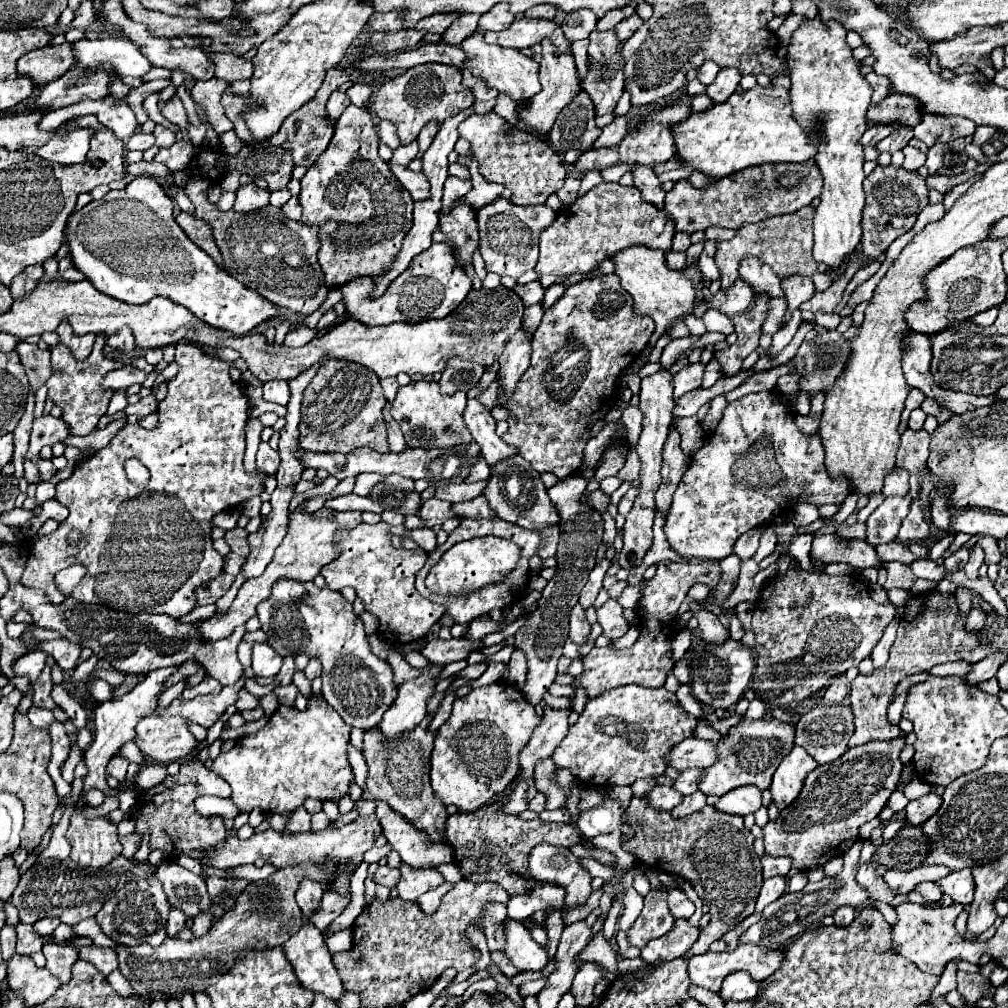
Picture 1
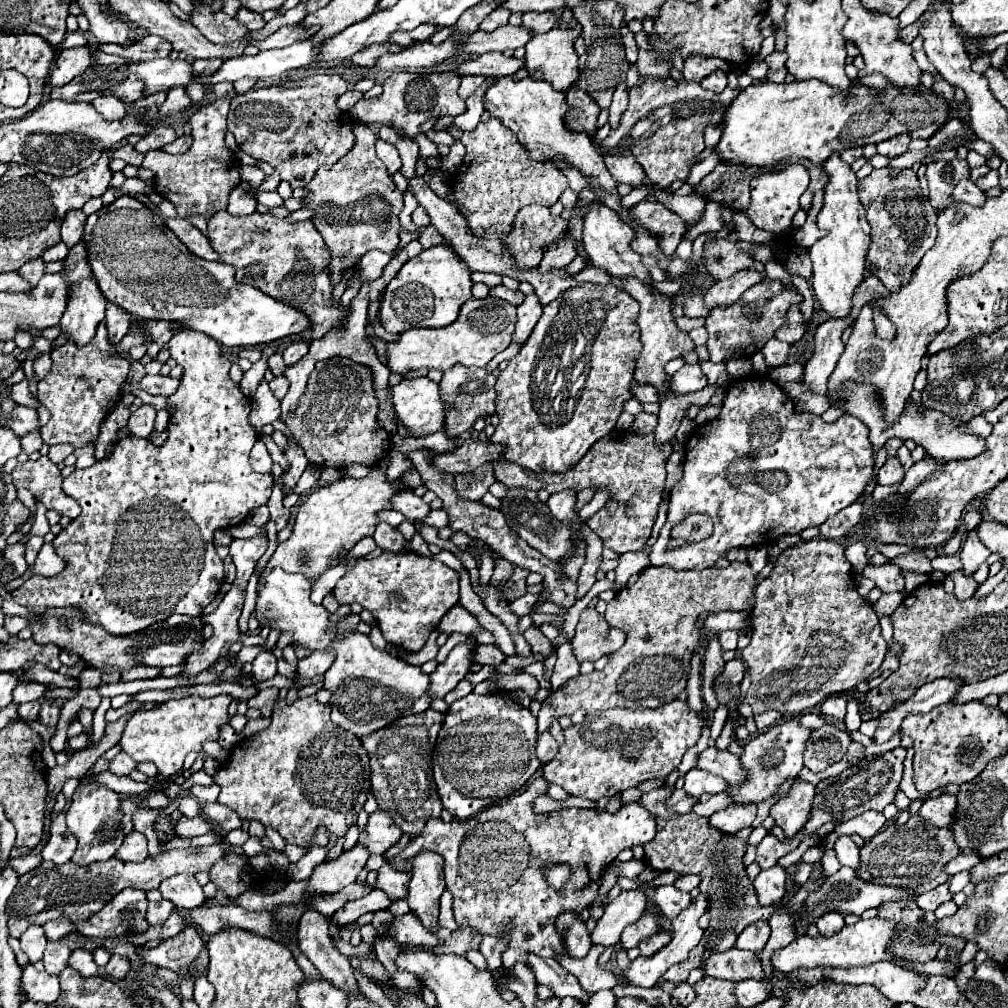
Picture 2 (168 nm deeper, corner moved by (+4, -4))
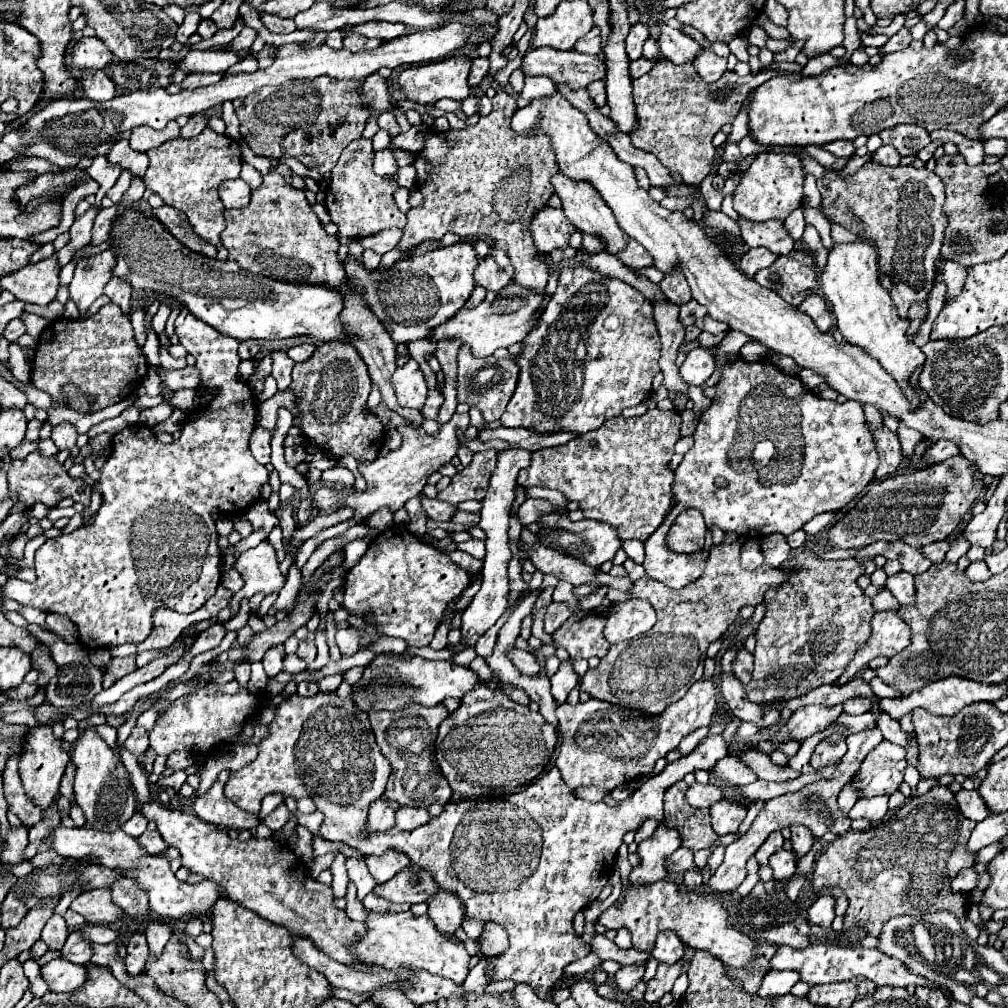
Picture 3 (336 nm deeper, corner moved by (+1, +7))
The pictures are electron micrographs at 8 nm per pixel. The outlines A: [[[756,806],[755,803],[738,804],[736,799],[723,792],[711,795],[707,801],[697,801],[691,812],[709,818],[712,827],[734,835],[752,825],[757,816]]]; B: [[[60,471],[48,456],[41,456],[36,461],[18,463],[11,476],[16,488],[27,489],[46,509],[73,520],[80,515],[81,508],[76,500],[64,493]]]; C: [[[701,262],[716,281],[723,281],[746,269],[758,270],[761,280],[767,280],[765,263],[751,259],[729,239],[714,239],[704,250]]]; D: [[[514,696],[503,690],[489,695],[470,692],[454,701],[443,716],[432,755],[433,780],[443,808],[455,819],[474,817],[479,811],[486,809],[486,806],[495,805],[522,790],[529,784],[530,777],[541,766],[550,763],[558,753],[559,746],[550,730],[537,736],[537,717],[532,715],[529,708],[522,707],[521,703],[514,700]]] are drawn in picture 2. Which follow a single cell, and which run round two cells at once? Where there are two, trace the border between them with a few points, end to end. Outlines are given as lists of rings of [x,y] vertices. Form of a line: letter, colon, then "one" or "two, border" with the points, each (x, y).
A: two, border (735, 803), (731, 803), (714, 812), (709, 818)
B: one
C: one
D: two, border (537, 736), (534, 751), (541, 765)

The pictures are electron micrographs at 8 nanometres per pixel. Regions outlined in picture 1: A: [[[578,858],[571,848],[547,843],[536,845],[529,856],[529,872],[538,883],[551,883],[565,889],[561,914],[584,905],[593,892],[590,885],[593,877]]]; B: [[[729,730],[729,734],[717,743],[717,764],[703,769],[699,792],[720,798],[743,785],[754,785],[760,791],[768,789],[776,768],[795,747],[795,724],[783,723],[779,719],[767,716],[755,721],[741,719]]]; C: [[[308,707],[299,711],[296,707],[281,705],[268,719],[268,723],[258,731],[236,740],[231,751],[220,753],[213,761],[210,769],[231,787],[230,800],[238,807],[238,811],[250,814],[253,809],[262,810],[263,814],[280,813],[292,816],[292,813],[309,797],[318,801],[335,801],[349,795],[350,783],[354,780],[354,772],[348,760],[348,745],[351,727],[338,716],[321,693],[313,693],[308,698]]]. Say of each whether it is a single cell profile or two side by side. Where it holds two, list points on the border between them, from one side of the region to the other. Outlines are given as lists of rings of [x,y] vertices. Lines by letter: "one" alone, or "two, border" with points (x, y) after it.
A: one
B: one
C: one

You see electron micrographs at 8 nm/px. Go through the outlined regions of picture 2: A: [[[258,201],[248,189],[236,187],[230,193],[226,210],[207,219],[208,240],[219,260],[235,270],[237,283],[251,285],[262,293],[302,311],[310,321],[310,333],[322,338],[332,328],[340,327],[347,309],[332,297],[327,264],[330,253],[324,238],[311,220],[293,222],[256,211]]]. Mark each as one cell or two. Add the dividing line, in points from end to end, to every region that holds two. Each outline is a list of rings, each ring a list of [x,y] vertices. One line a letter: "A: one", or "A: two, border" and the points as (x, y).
A: two, border (224, 211), (234, 215), (246, 215), (254, 211), (256, 212)

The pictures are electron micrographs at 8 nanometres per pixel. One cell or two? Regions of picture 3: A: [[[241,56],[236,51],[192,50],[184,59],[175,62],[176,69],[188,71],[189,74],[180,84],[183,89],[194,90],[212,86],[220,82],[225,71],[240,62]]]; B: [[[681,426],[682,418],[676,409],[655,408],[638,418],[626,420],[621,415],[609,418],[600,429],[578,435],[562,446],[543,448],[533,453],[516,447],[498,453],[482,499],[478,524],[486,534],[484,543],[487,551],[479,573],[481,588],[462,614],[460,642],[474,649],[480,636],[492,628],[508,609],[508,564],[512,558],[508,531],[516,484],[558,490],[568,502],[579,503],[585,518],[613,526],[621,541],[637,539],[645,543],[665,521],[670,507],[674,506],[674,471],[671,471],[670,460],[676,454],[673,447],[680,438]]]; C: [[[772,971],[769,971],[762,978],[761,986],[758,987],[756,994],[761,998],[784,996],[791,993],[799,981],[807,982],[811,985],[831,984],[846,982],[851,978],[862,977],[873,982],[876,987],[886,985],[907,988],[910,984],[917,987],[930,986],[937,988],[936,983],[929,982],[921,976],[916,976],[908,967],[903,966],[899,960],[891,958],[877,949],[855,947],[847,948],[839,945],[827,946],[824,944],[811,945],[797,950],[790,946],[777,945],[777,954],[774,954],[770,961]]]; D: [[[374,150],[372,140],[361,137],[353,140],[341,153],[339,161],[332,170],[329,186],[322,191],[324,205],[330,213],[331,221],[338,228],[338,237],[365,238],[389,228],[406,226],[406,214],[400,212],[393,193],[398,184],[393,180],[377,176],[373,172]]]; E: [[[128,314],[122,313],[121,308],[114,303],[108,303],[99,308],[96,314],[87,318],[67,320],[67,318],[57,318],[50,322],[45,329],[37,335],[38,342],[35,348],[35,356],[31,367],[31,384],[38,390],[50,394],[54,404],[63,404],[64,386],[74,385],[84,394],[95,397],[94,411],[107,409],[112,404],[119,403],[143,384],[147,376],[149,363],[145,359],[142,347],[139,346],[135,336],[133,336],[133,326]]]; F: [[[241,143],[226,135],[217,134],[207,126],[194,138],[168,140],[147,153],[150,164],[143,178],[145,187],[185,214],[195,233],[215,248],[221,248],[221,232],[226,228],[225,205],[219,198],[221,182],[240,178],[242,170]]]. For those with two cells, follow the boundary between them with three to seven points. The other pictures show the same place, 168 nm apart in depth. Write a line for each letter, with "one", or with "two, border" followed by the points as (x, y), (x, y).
A: two, border (224, 71), (206, 72), (189, 73)
B: two, border (532, 453), (529, 464), (517, 474), (516, 481), (518, 483)
C: two, border (772, 969), (793, 969), (801, 980)
D: one
E: one
F: one

